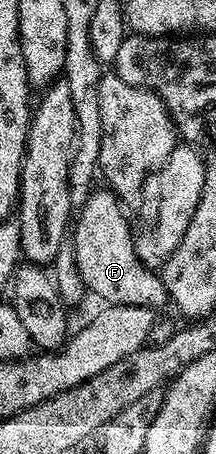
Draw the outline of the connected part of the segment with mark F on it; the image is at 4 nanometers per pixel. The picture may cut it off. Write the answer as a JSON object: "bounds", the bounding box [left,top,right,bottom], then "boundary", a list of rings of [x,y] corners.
{"bounds":[69,190,169,310],"boundary":[[[100,190],[92,191],[91,196],[85,202],[85,206],[83,208],[78,209],[77,215],[73,220],[73,231],[70,233],[69,242],[75,247],[75,261],[77,262],[77,270],[81,274],[81,278],[83,279],[83,283],[85,285],[86,291],[88,293],[91,292],[95,296],[100,296],[103,299],[102,303],[104,305],[108,304],[128,304],[129,306],[141,306],[142,308],[153,308],[156,310],[162,309],[161,306],[164,303],[165,305],[169,300],[169,288],[165,283],[164,277],[163,280],[159,277],[160,273],[158,271],[152,270],[150,268],[146,268],[143,263],[139,261],[137,258],[137,254],[135,253],[134,247],[127,246],[127,248],[123,248],[123,223],[126,222],[127,216],[123,211],[125,211],[124,205],[121,203],[118,196],[115,195],[114,192],[110,190],[102,190],[103,192],[99,192]]]}

